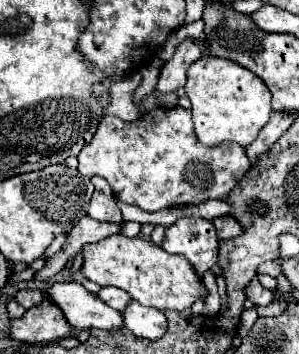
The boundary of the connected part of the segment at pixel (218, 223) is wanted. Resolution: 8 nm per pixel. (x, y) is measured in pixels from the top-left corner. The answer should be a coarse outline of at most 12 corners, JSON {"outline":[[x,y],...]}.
{"outline":[[231,216],[211,220],[221,240],[241,234],[241,226]]}

